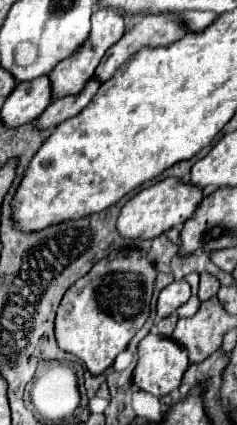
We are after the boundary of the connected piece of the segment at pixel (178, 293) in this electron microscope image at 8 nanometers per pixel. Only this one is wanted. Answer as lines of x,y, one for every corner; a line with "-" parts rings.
180,280
180,282
172,282
168,284
157,299
156,315
158,319
170,316
172,312
176,312
182,304
186,304
190,298
190,284

